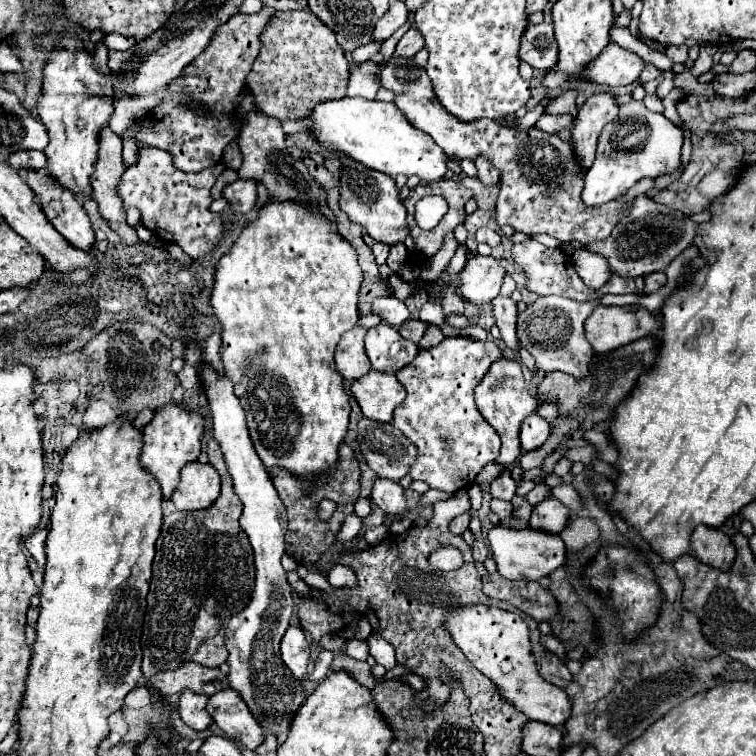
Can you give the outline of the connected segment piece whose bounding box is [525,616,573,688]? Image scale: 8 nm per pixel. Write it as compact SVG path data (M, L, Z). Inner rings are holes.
M525 616L525 622L529 626L529 632L531 632L531 652L535 656L535 664L537 664L537 672L539 676L543 676L547 682L551 684L557 684L559 688L565 688L569 686L569 682L573 680L571 672L567 670L567 666L551 652L545 652L541 646L539 646L539 636L541 632L537 630L537 622L529 616Z

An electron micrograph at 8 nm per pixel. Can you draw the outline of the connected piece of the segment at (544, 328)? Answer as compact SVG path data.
M543 296L531 302L517 318L517 338L523 348L535 358L535 368L543 372L561 370L581 378L589 374L593 348L589 346L583 330L585 318L593 312L597 302L575 302L563 296Z

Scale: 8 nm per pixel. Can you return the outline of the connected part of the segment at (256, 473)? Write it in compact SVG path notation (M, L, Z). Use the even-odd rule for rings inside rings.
M203 364L201 366L201 378L205 378L205 398L209 402L209 410L211 410L211 420L213 420L213 436L217 438L225 460L227 460L227 470L233 478L233 488L235 494L241 498L243 502L243 514L241 514L241 528L245 530L251 546L253 546L253 558L255 558L255 586L253 586L253 594L247 602L247 606L243 610L239 610L237 614L231 616L227 630L225 630L225 646L229 650L229 684L233 690L239 692L239 696L245 700L245 704L249 706L251 714L257 718L257 722L263 726L263 730L267 734L275 734L277 742L283 742L287 738L289 726L293 716L297 714L297 710L301 708L301 704L307 698L307 692L303 688L303 684L299 680L293 678L291 670L285 666L285 662L281 660L279 654L279 642L289 626L291 614L293 614L293 588L289 586L287 578L285 578L285 570L281 566L281 556L285 554L285 532L287 532L287 510L265 470L265 466L261 464L261 460L257 458L257 452L251 444L247 426L245 426L245 410L241 410L241 404L237 402L237 396L233 394L233 384L227 380L227 376L219 376L211 366Z

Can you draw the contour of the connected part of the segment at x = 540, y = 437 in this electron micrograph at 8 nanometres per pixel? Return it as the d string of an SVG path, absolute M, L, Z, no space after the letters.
M533 412L533 414L531 414L529 418L525 418L523 424L521 424L521 430L519 430L521 448L523 448L525 452L539 448L539 446L549 438L549 430L551 430L549 422L543 420L539 414Z

